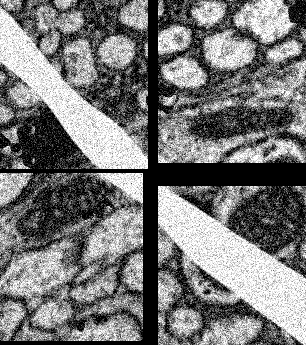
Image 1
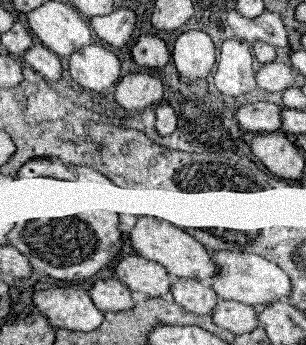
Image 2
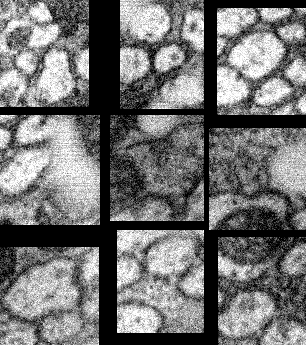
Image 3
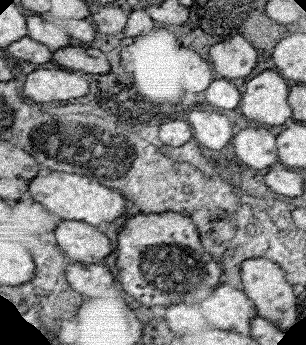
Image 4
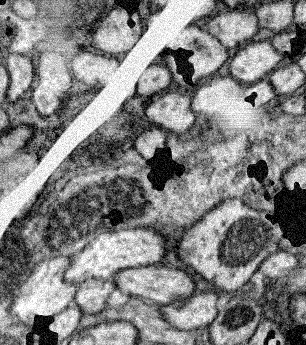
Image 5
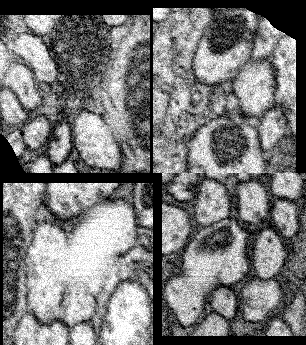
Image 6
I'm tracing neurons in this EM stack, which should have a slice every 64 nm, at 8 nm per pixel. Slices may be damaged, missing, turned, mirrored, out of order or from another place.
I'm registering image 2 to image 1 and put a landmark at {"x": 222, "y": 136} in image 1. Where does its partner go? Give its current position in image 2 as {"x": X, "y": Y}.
{"x": 104, "y": 156}

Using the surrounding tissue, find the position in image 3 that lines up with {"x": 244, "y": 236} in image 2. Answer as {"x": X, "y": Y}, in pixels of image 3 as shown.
{"x": 56, "y": 215}

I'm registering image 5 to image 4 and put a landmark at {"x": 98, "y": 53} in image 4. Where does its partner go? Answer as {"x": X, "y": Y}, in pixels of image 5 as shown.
{"x": 23, "y": 119}

